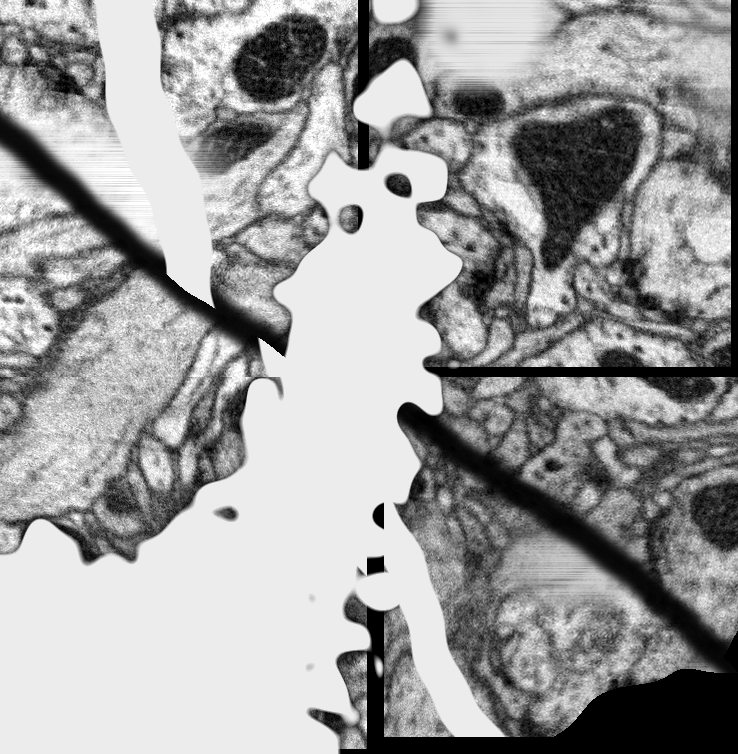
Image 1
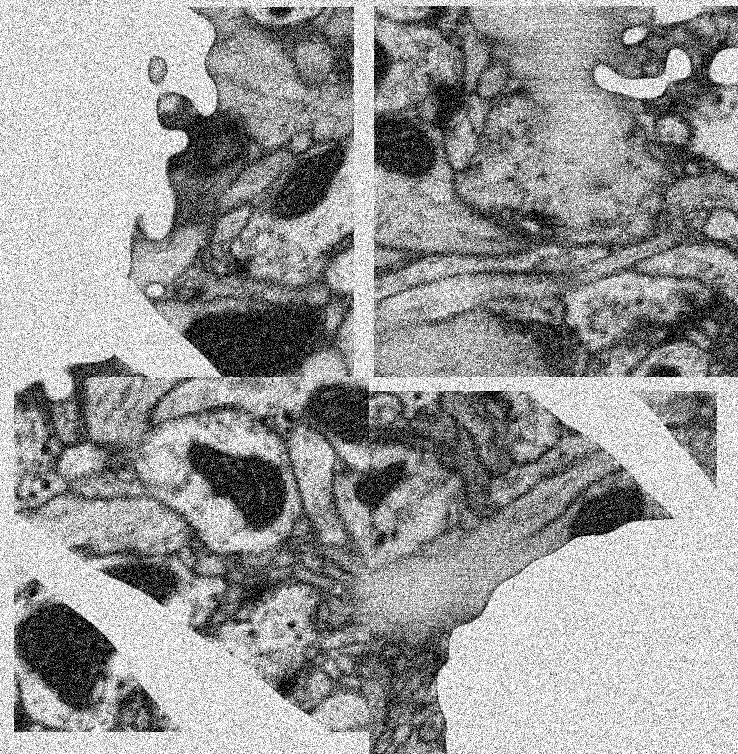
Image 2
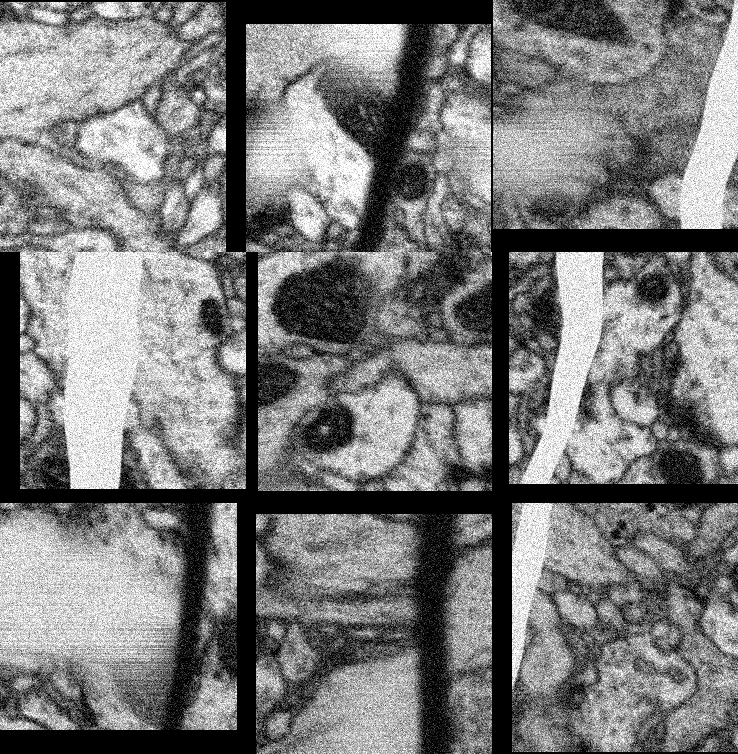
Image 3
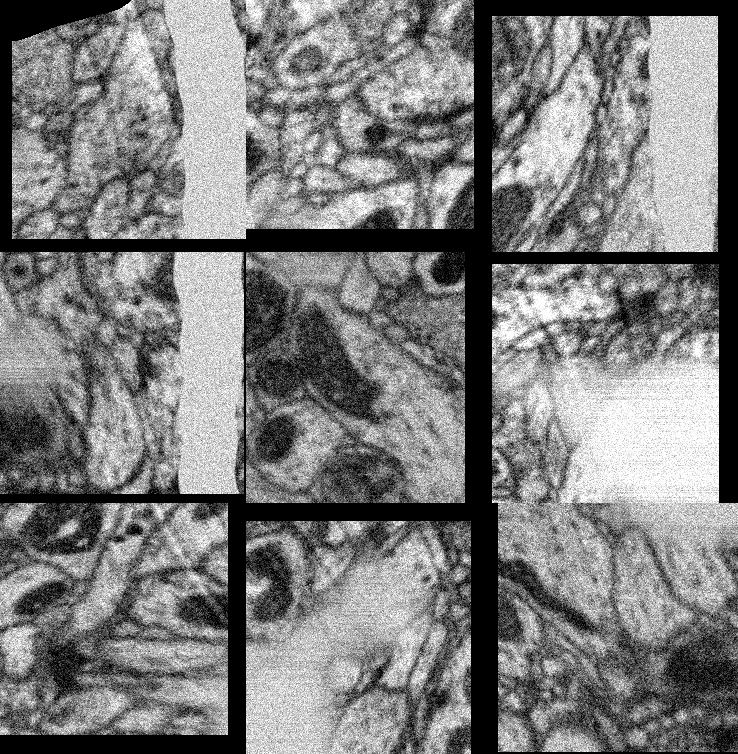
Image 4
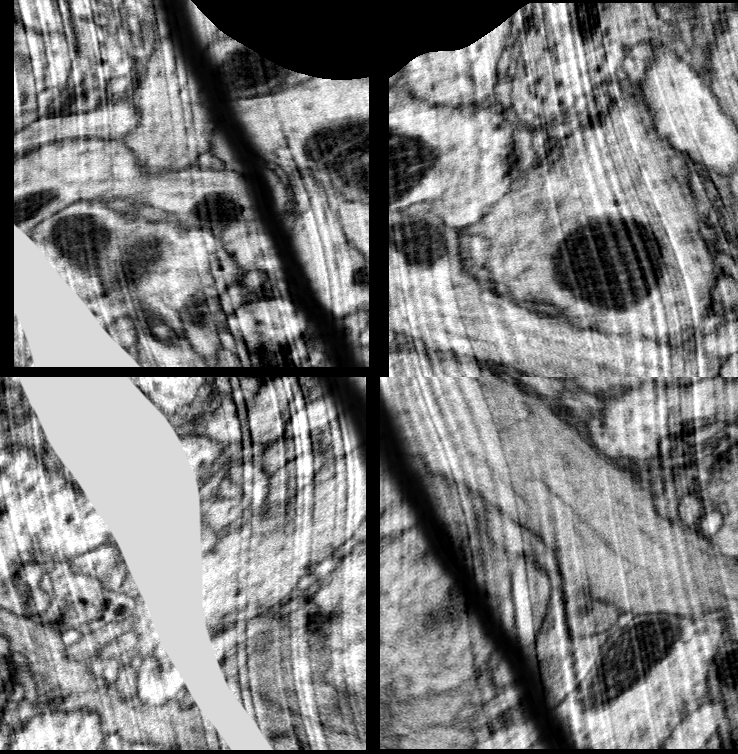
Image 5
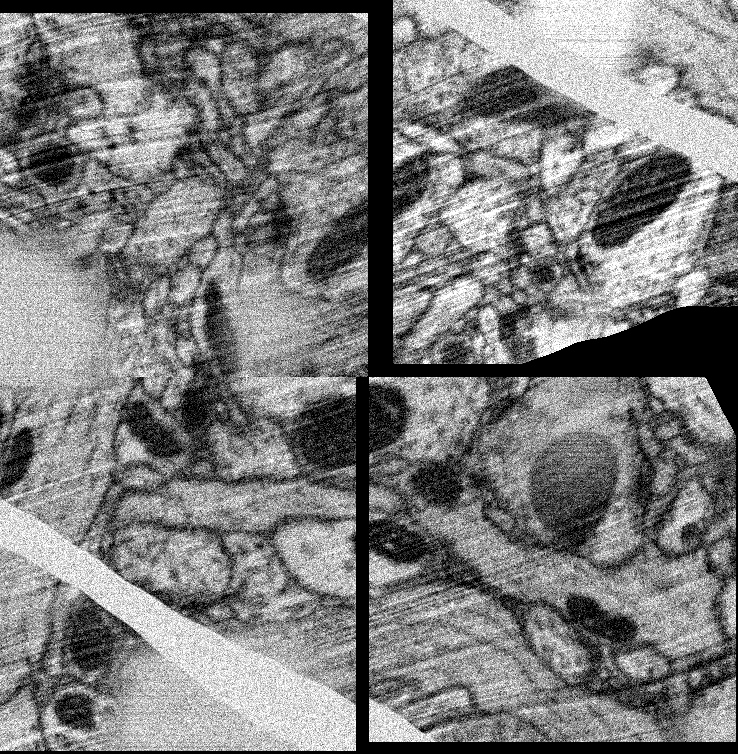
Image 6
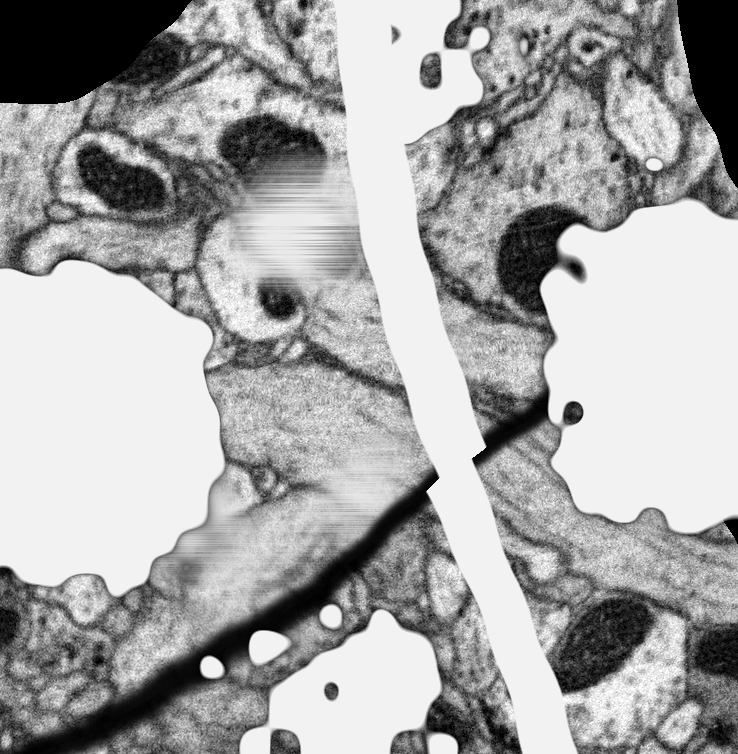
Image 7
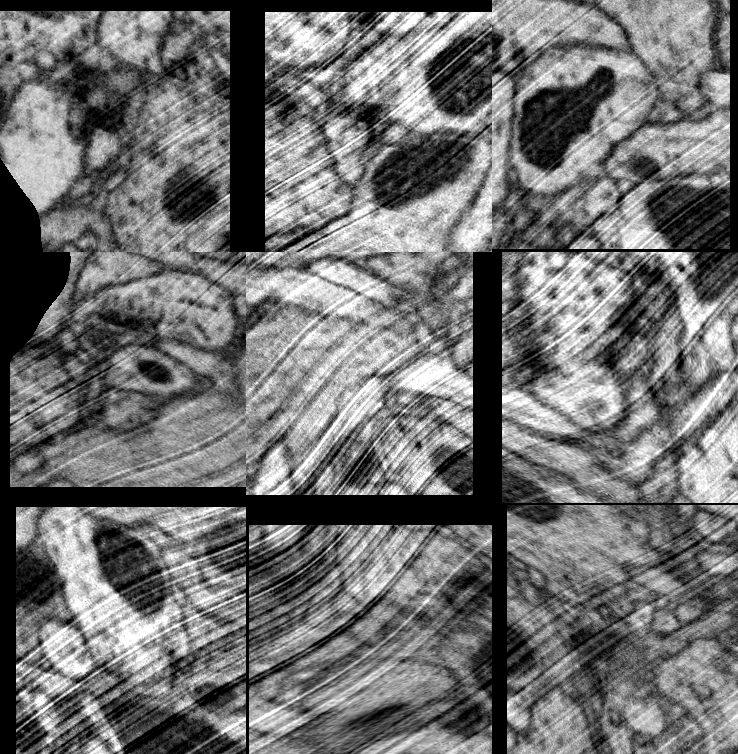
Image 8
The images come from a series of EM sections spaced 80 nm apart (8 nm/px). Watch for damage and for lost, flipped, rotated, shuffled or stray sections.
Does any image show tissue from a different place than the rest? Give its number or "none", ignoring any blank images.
4

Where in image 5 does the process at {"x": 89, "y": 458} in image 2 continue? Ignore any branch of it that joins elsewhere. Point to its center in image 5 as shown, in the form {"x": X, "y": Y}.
{"x": 110, "y": 122}

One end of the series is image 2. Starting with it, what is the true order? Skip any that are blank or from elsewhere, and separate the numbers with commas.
2, 8, 1, 5, 7, 3, 6

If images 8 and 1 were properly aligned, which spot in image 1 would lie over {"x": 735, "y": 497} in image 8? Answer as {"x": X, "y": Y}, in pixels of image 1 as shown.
{"x": 600, "y": 394}

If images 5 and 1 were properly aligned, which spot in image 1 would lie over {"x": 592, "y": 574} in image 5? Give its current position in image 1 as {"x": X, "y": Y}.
{"x": 100, "y": 469}

